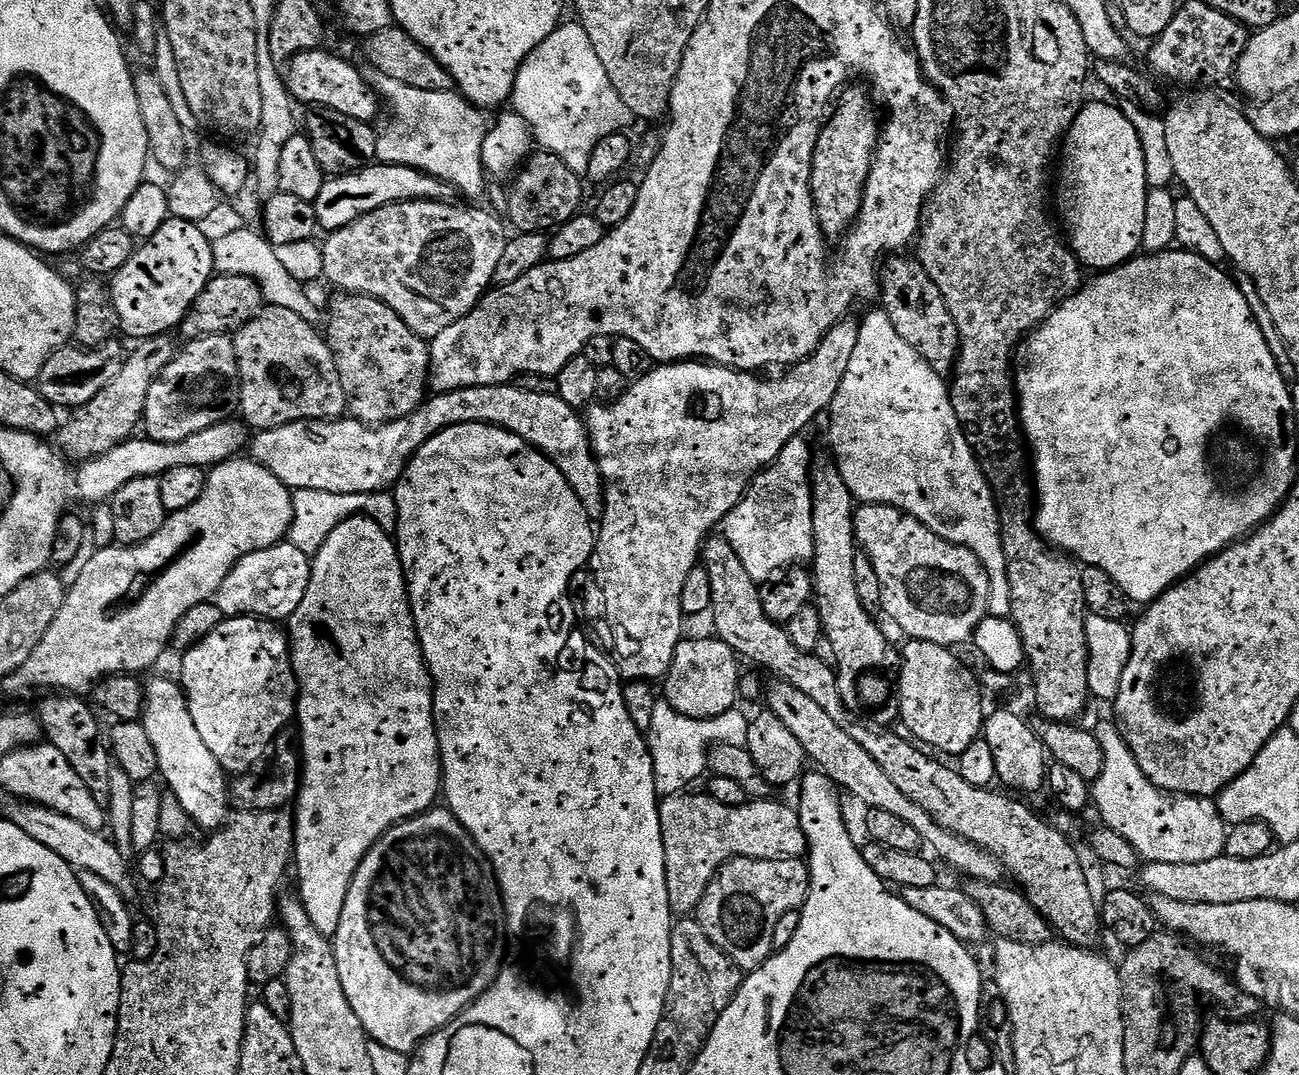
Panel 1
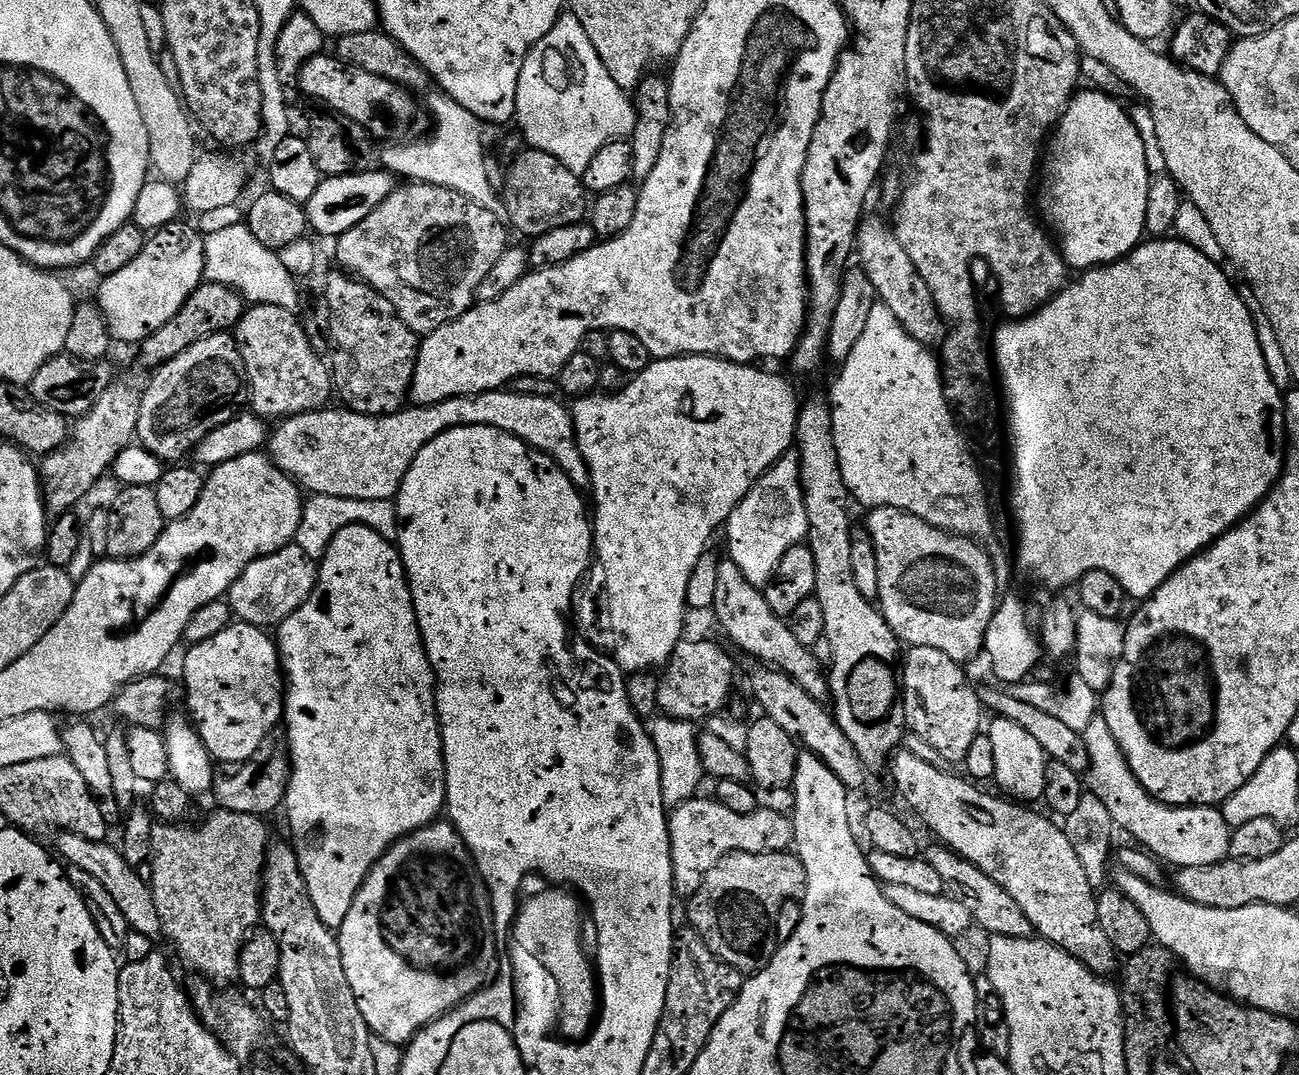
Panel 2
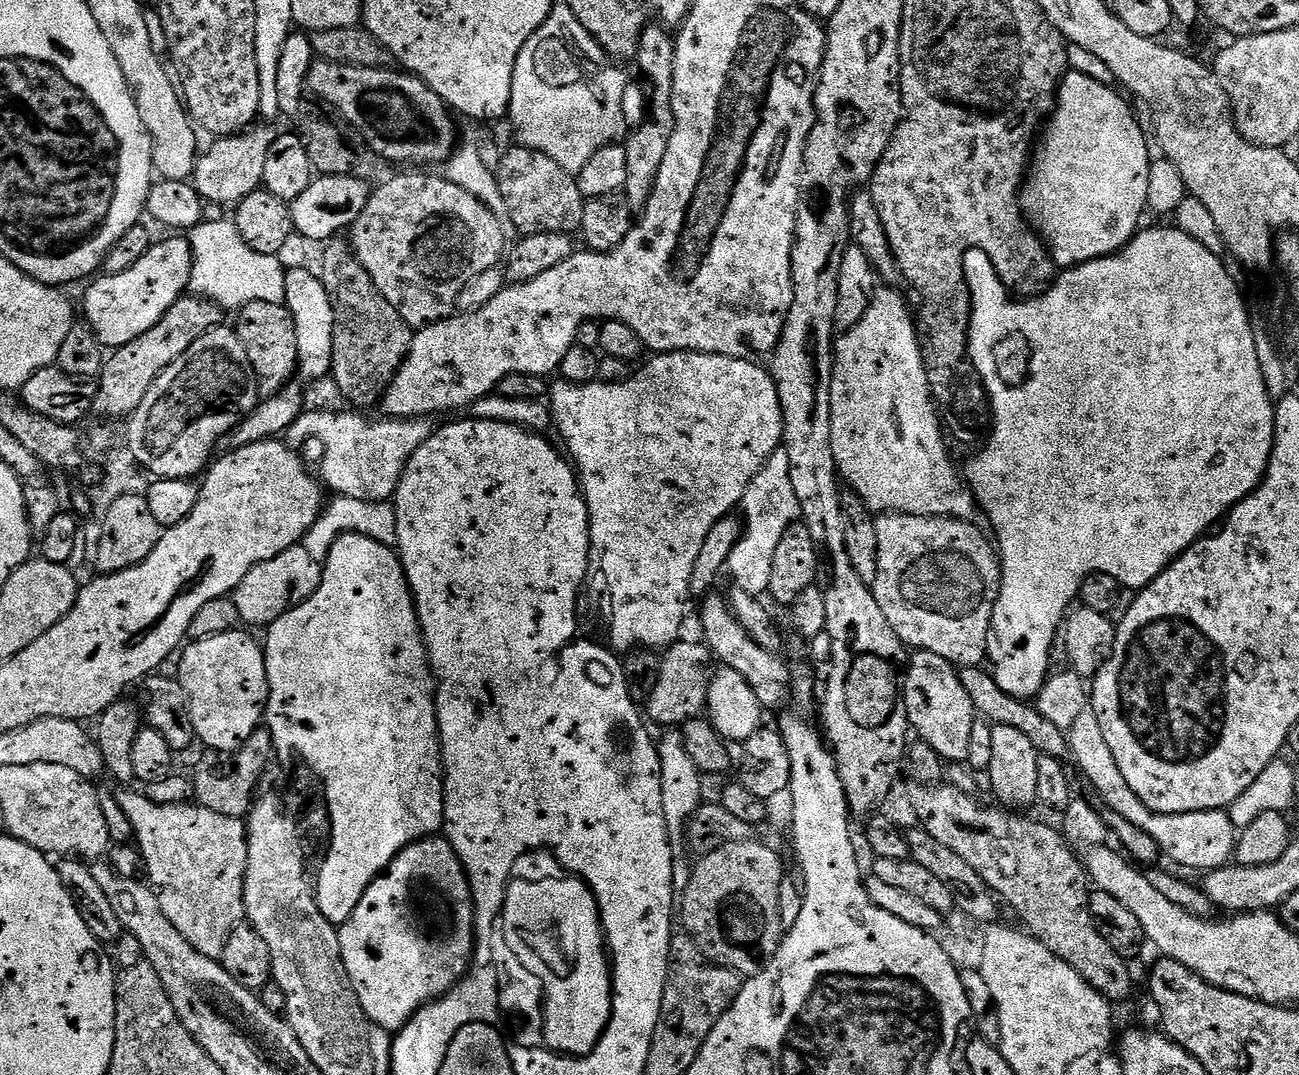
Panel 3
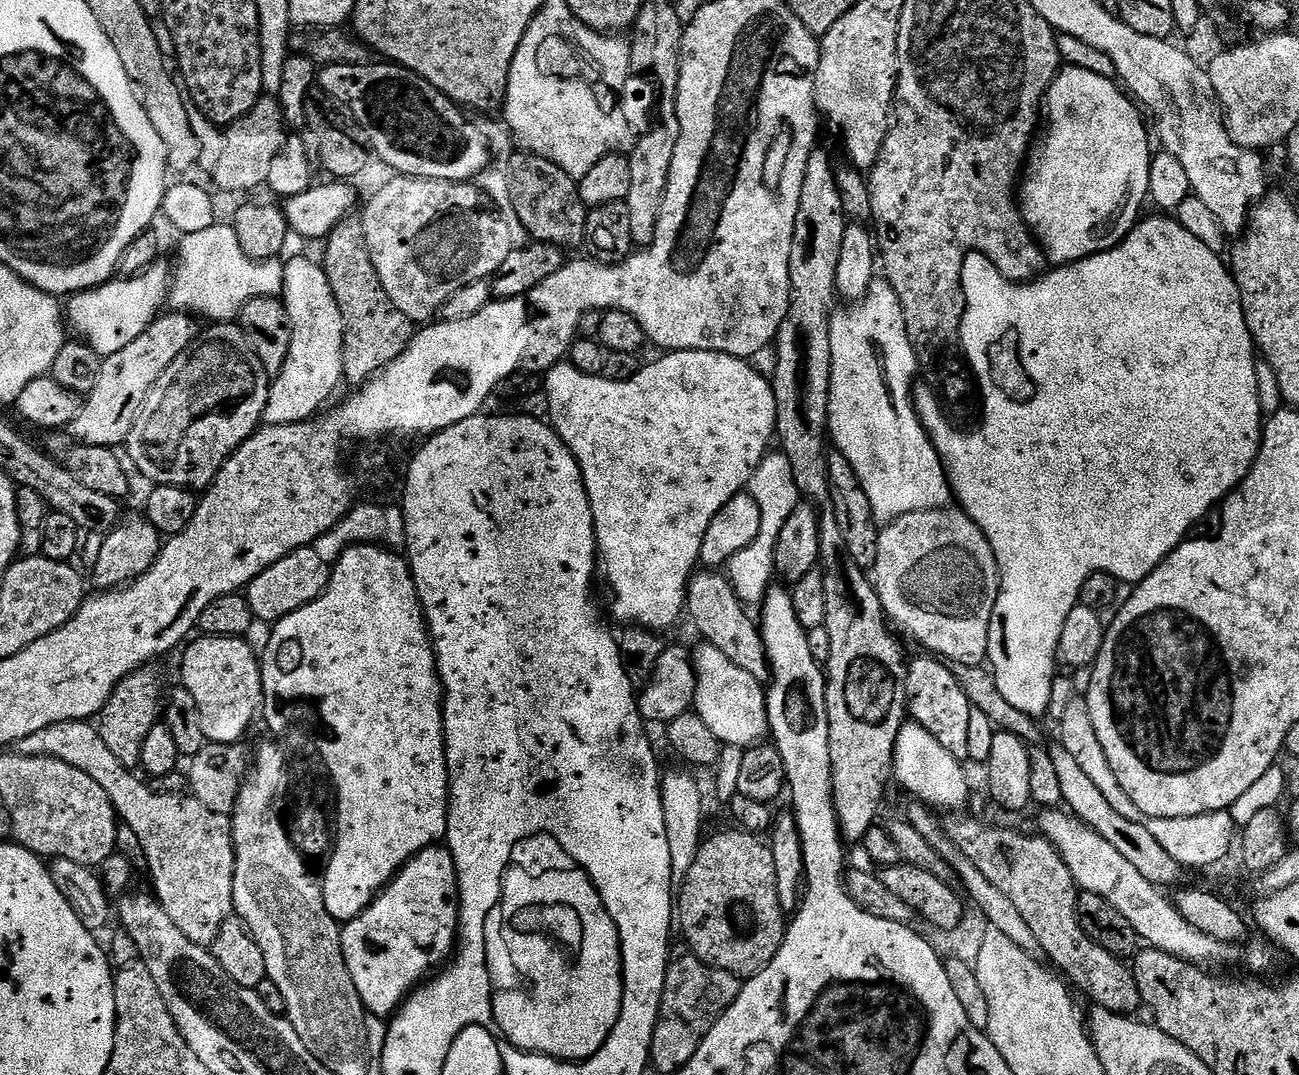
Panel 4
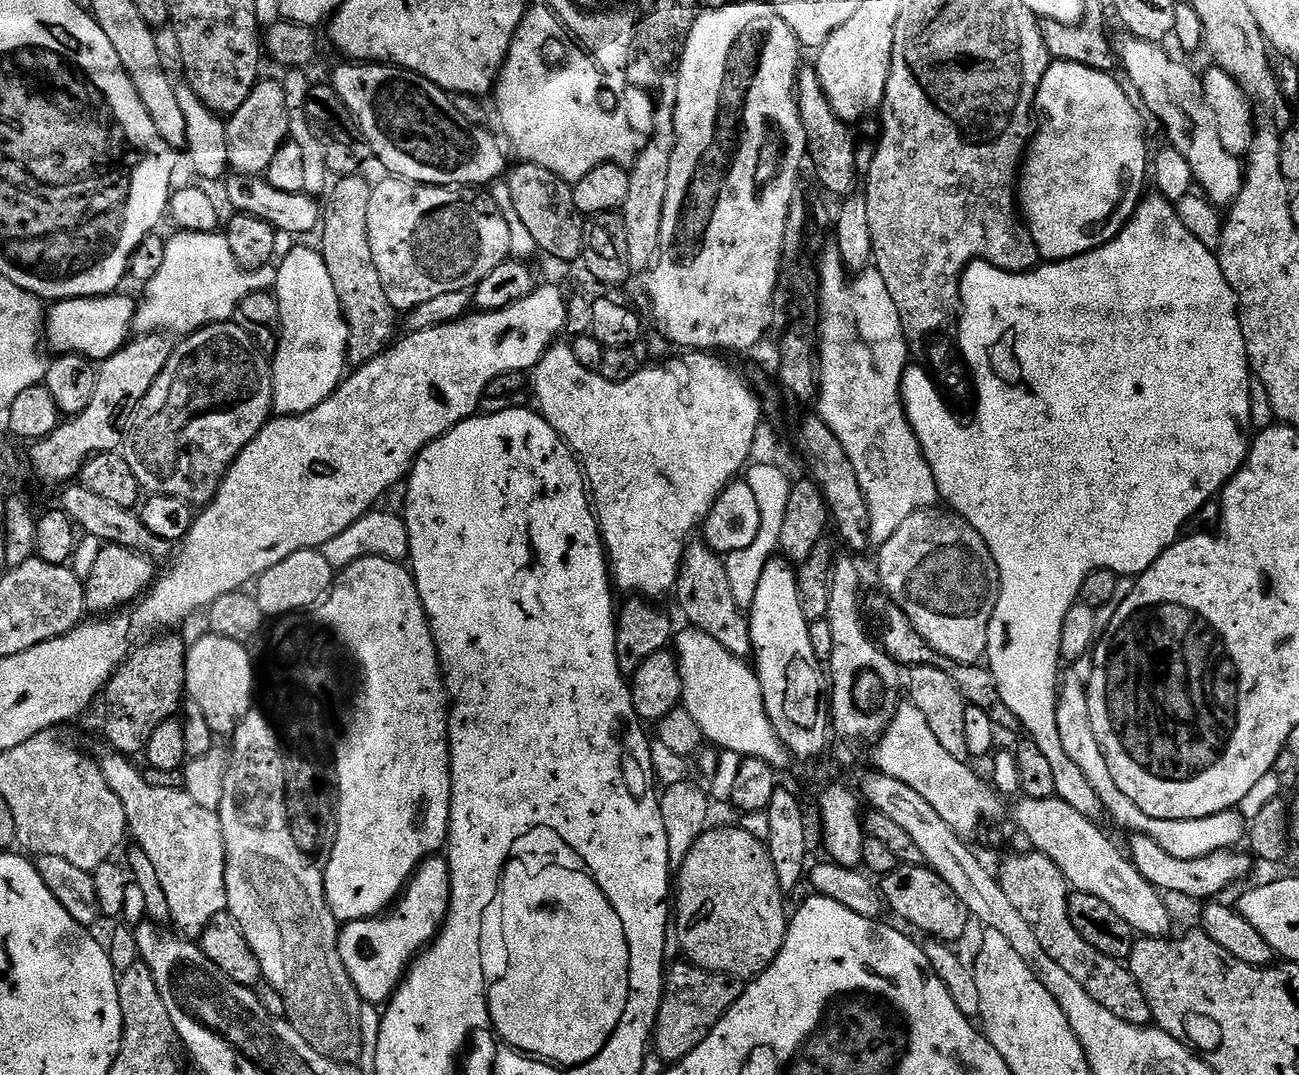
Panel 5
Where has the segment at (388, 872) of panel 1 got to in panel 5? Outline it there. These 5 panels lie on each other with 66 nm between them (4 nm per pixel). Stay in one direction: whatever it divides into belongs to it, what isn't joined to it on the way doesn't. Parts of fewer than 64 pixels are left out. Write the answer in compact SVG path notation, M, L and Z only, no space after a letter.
M437 854L416 869L390 914L370 920L349 920L341 927L342 966L346 966L346 974L350 974L350 982L354 982L363 1003L384 1006L392 999L412 961L443 928L451 897L450 866L443 855Z

